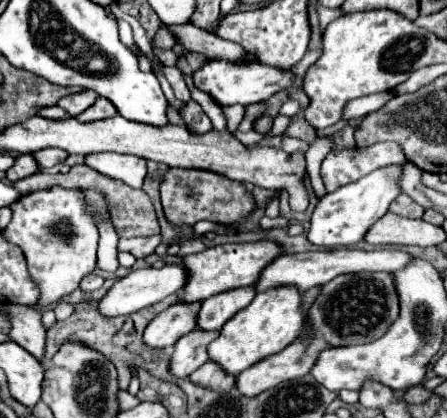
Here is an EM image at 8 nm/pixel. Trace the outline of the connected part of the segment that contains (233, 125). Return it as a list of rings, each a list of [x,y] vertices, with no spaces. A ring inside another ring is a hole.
[[[234,105],[234,107],[222,107],[222,111],[226,115],[228,131],[234,134],[242,119],[244,119],[244,107],[238,107],[238,105]]]

